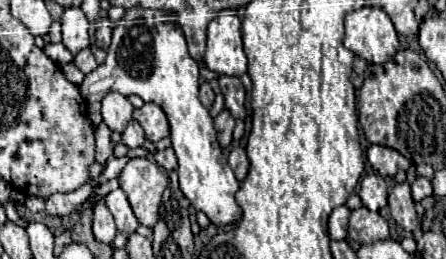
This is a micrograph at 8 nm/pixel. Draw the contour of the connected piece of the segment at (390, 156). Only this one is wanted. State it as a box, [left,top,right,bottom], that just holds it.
[367,145,411,177]

